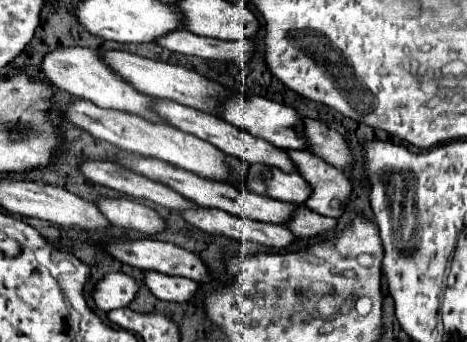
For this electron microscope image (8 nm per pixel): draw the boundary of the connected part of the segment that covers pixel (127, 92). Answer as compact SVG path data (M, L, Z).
M59 47L59 49L53 49L53 51L43 55L41 71L49 79L49 83L53 83L57 89L67 91L67 93L71 93L75 97L81 97L81 99L89 99L95 105L103 107L103 109L119 109L119 111L141 115L149 121L157 121L157 123L163 121L161 117L157 117L151 111L151 97L139 93L127 81L123 81L111 69L107 69L107 65L103 65L101 57L99 57L99 53L93 51L93 49L87 49L87 47Z

